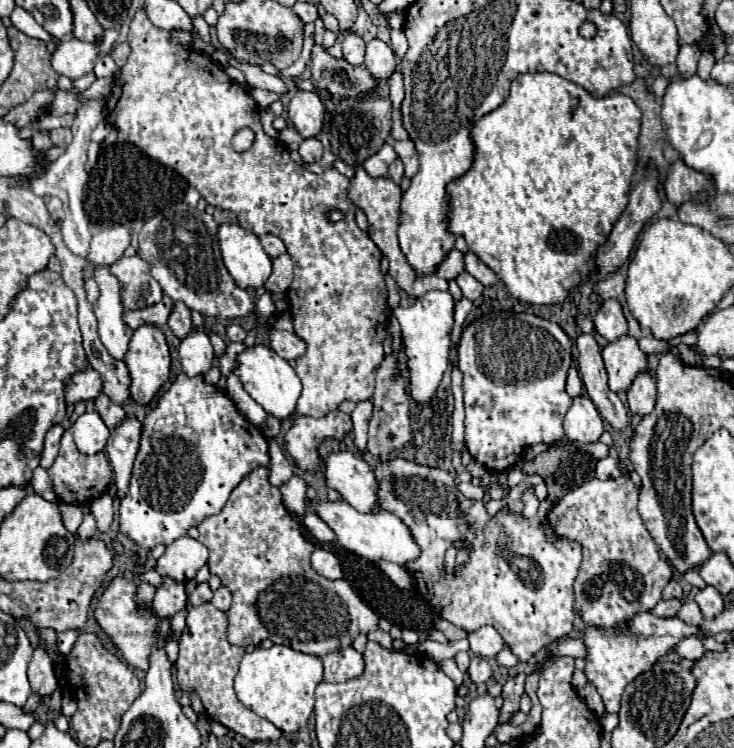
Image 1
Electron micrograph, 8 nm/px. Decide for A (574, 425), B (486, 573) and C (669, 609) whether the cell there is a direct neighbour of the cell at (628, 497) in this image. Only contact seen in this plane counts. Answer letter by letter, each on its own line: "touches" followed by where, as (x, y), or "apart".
A: apart
B: touches (578, 567)
C: touches (655, 604)

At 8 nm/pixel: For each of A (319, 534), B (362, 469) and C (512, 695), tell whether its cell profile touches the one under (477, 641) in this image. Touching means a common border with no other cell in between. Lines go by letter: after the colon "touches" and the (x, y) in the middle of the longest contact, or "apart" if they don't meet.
A: apart
B: apart
C: apart

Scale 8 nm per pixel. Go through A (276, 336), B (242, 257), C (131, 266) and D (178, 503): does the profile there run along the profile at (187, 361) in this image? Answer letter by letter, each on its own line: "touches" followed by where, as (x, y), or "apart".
A: apart
B: apart
C: apart
D: touches (190, 375)

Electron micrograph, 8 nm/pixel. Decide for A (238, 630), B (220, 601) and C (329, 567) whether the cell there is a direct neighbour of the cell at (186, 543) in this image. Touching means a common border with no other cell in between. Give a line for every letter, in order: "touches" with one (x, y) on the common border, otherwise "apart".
A: touches (207, 549)
B: apart
C: apart

